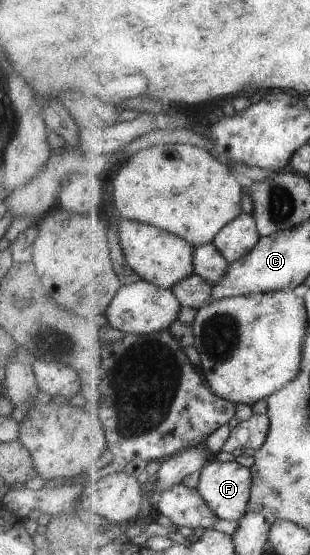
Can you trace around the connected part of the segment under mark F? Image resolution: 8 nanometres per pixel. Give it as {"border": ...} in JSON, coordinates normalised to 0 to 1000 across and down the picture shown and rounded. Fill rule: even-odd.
{"border":[[[758,831],[674,832],[648,847],[642,886],[706,933],[761,937],[794,930],[819,858],[813,847]]]}

